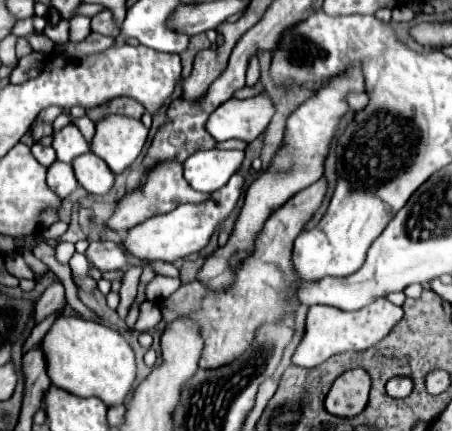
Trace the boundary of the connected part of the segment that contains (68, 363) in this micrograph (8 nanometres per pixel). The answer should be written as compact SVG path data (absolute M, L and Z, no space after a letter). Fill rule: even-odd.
M60 314L42 338L42 352L46 352L46 370L54 386L82 398L96 396L106 406L122 404L136 380L134 352L122 334L78 316Z

